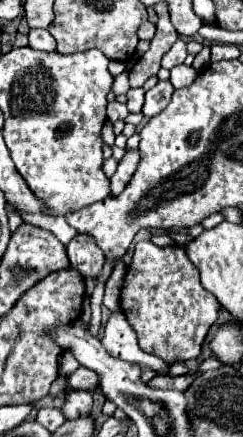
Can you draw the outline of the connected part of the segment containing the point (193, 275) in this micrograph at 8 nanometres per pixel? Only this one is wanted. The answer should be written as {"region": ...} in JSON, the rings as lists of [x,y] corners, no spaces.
{"region":[[[141,241],[135,245],[133,261],[127,267],[123,287],[121,287],[121,311],[127,317],[129,325],[137,333],[139,347],[145,353],[157,355],[167,363],[179,363],[187,359],[197,359],[201,355],[201,345],[211,329],[211,325],[219,317],[219,301],[209,291],[201,287],[199,271],[185,255],[185,247],[171,245],[171,247],[157,247],[151,241]]]}

